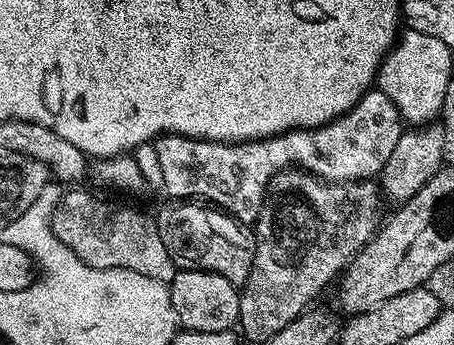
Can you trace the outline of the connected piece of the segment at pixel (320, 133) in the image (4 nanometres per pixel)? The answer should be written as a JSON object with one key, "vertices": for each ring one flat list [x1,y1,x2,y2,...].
{"vertices":[[374,87,346,113,323,123,318,129,294,129,262,141,198,141,167,133,153,142,154,161,162,176,162,189,170,199,197,199,230,214,250,227,258,220,270,180,282,169,297,167,324,181,345,183,369,181,381,174,384,163,404,132,396,103]]}

